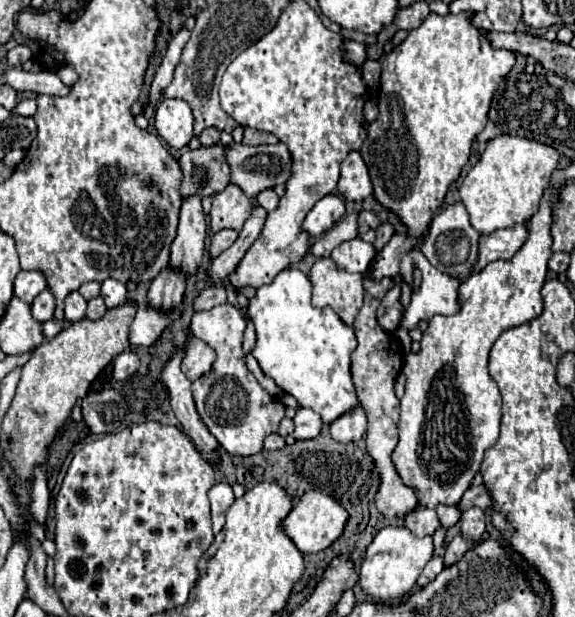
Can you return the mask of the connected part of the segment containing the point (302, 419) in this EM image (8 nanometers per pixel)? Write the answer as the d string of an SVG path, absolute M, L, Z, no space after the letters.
M298 409L294 415L294 439L314 439L320 435L322 419L312 409Z

